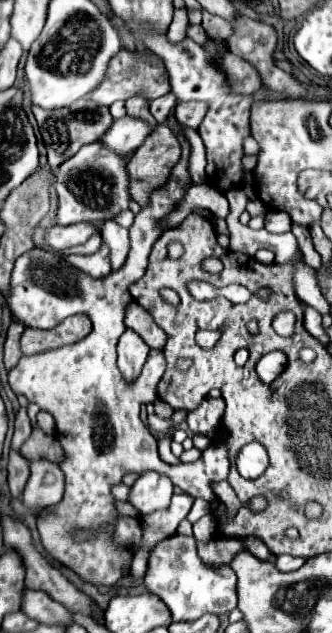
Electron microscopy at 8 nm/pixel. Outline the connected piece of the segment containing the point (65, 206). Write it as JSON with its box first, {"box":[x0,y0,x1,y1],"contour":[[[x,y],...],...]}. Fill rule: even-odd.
{"box":[54,141,130,225],"contour":[[[98,141],[84,145],[74,157],[64,161],[60,169],[54,171],[54,189],[58,193],[58,211],[56,211],[58,225],[112,219],[118,211],[128,209],[130,201],[126,157],[102,149]]]}

